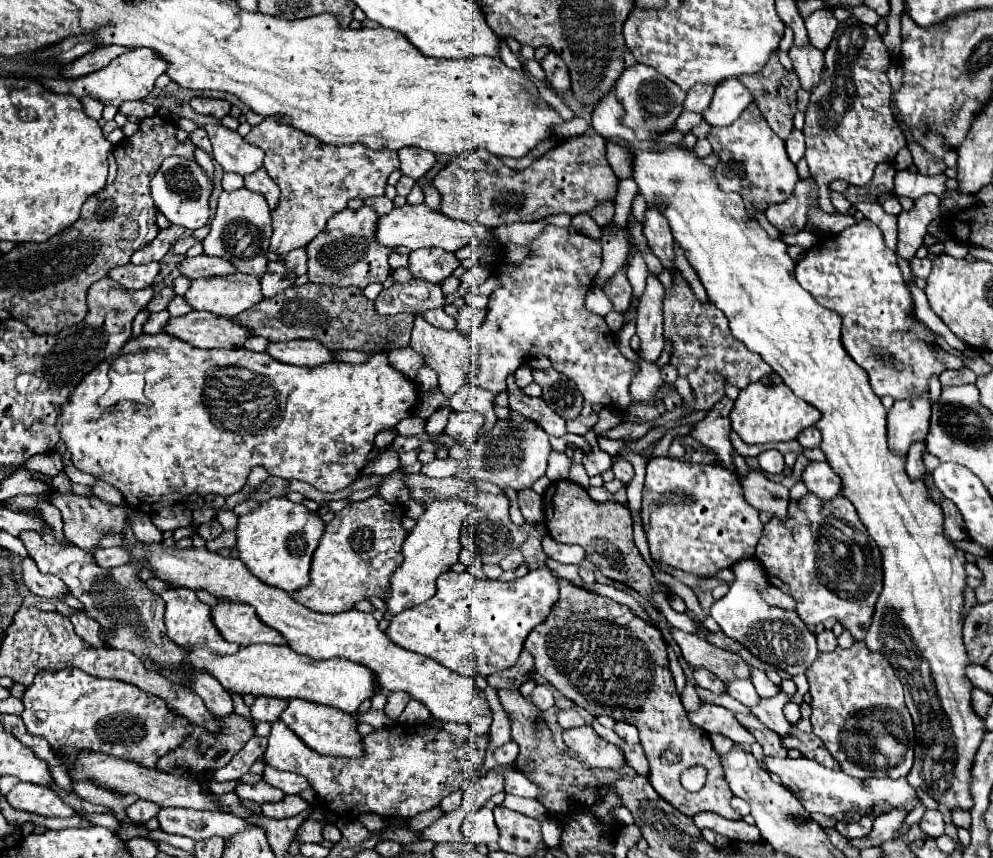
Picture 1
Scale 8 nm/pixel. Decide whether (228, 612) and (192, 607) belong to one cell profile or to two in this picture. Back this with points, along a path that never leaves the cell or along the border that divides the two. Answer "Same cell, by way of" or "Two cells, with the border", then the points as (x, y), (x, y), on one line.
Two cells, with the border (212, 606), (212, 621), (222, 634), (222, 637), (230, 643), (237, 643), (239, 646)

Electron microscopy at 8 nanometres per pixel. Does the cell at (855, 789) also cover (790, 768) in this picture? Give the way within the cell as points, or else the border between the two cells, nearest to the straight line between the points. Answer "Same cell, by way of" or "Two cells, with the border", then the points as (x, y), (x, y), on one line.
Same cell, by way of (820, 788)

